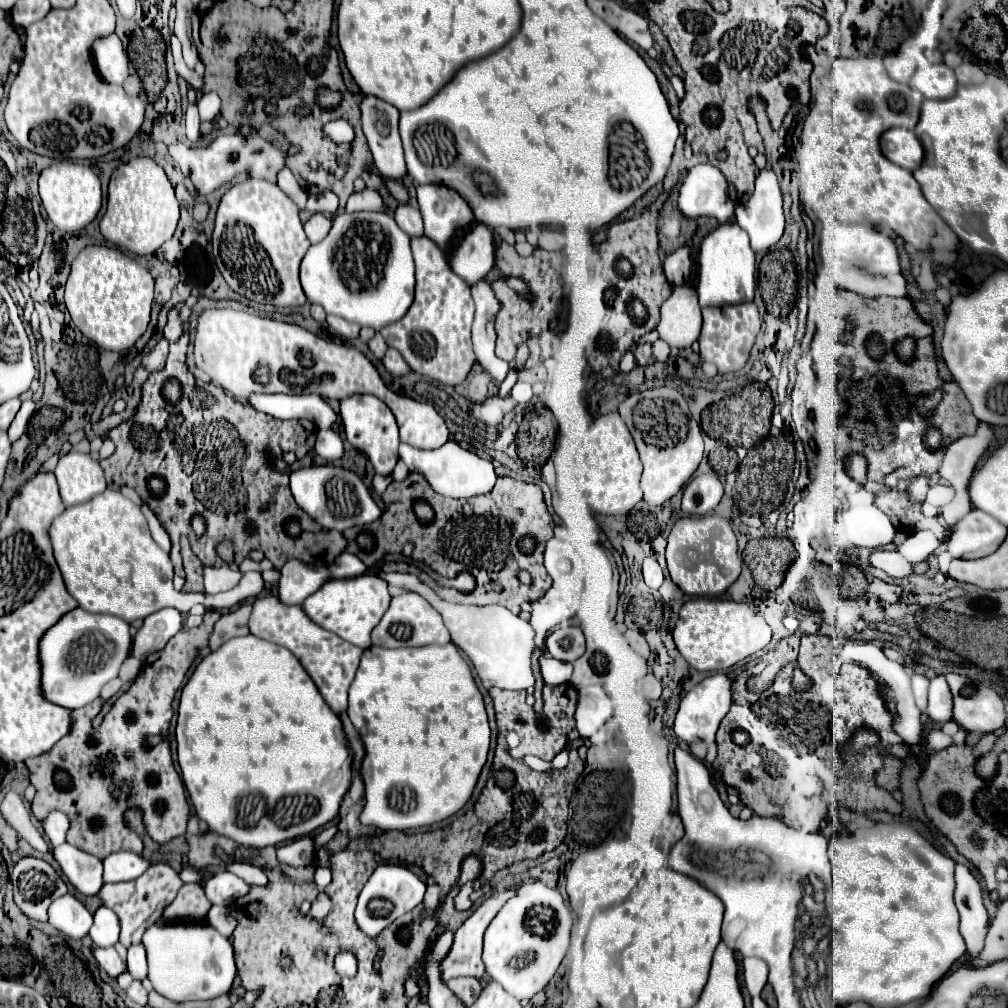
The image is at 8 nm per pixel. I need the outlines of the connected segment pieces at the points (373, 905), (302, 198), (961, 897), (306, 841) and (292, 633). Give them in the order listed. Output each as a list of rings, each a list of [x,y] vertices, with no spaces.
[[[379,864],[360,892],[356,906],[356,924],[360,926],[360,930],[364,930],[364,934],[376,938],[390,922],[416,908],[422,902],[426,889],[427,885],[405,866]]]
[[[288,168],[280,170],[280,174],[278,174],[278,186],[284,190],[286,196],[290,196],[298,204],[300,210],[306,208],[306,194],[300,190],[298,182],[294,180],[294,176],[292,176],[292,172]]]
[[[956,864],[956,908],[960,912],[960,934],[966,940],[970,958],[974,958],[982,950],[984,936],[988,932],[988,914],[986,914],[986,908],[982,904],[982,888],[980,888],[980,882],[962,864]]]
[[[304,836],[278,848],[278,860],[288,866],[310,866],[314,862],[314,838]]]
[[[274,594],[256,598],[256,602],[252,604],[248,628],[250,628],[250,634],[288,648],[298,658],[298,662],[304,666],[304,670],[310,674],[310,678],[318,686],[320,694],[328,702],[328,706],[336,714],[346,710],[346,706],[348,706],[348,702],[346,702],[348,700],[348,686],[354,680],[362,648],[358,648],[358,646],[342,640],[340,636],[324,630],[322,626],[318,626],[316,622],[312,622],[304,614],[302,606],[286,606]]]

